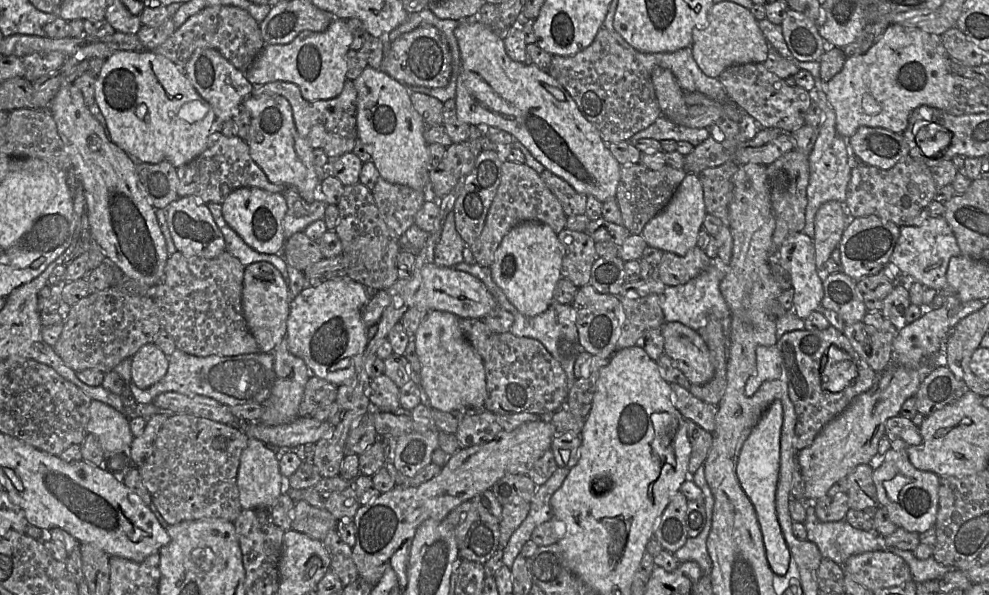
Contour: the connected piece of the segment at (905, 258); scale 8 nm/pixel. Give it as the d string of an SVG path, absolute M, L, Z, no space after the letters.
M944 216L929 217L920 226L899 226L900 234L889 265L898 268L899 276L911 276L928 288L940 291L947 286L946 272L953 256L961 255L956 237Z

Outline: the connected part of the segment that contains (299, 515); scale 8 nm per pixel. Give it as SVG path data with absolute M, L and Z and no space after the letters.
M304 500L295 502L291 527L292 530L304 533L313 539L322 541L329 531L336 529L337 523L338 520L329 511L312 507Z

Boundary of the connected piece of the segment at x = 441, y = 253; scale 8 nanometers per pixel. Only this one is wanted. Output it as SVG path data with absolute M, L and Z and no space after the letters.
M453 209L447 214L438 243L434 249L434 264L444 267L455 267L464 261L465 242L455 226Z

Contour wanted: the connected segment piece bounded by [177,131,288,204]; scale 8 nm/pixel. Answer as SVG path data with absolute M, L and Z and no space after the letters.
M213 131L205 150L191 161L177 167L179 197L194 196L202 202L220 203L235 189L256 187L273 193L287 190L287 185L275 184L268 180L265 173L251 158L249 147L238 135L227 137L221 131Z

